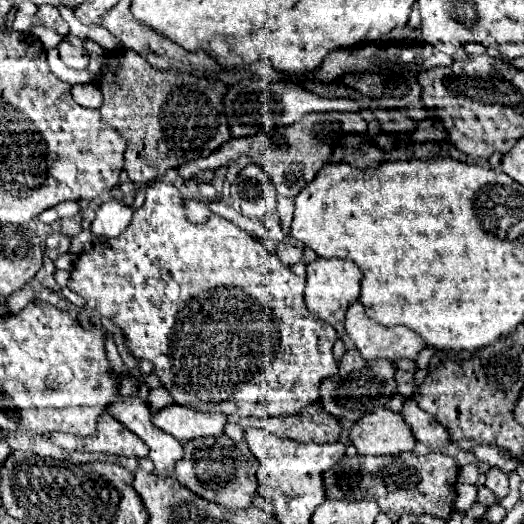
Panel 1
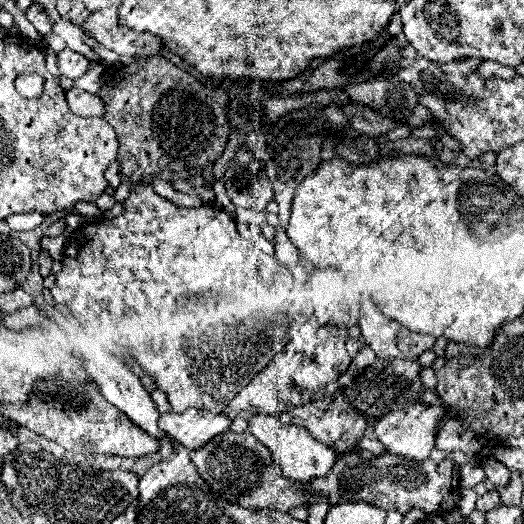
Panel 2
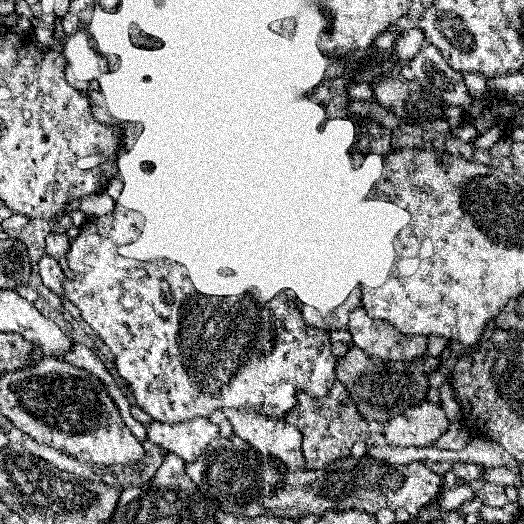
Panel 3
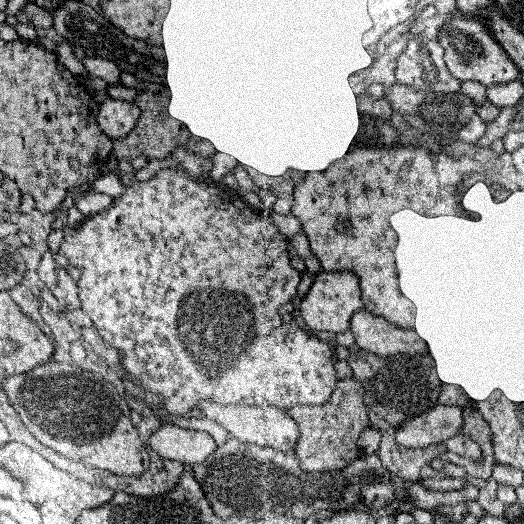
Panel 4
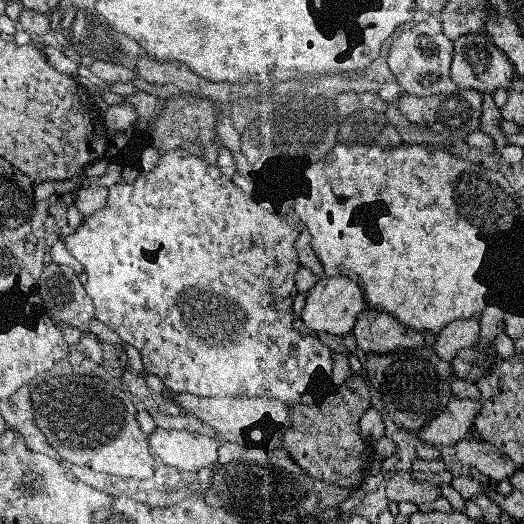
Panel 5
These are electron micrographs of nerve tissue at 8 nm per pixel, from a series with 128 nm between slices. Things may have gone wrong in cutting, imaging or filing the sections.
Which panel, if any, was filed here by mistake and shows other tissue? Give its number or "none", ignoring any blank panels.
none

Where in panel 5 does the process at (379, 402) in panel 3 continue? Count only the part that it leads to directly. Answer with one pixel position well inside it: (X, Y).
(416, 385)

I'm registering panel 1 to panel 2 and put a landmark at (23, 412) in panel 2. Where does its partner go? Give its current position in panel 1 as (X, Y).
(13, 415)

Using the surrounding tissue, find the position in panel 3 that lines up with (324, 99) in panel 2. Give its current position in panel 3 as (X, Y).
(334, 96)

